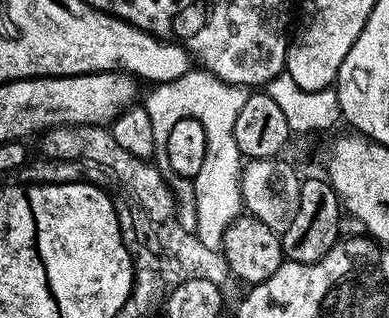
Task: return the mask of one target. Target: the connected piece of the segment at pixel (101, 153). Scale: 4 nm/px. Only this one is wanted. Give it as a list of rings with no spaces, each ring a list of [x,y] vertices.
[[[65,124],[49,128],[42,133],[43,152],[46,159],[53,161],[88,159],[98,165],[109,166],[115,176],[114,183],[120,185],[144,208],[146,215],[156,222],[167,222],[176,215],[176,199],[165,178],[150,159],[135,157],[121,150],[117,138],[113,138],[110,127],[102,124]]]

